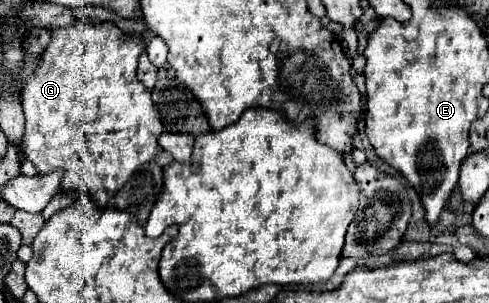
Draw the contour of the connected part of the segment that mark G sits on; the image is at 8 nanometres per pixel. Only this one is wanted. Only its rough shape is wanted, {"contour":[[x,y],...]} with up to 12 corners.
{"contour":[[50,28],[24,152],[112,198],[162,148],[142,34]]}

